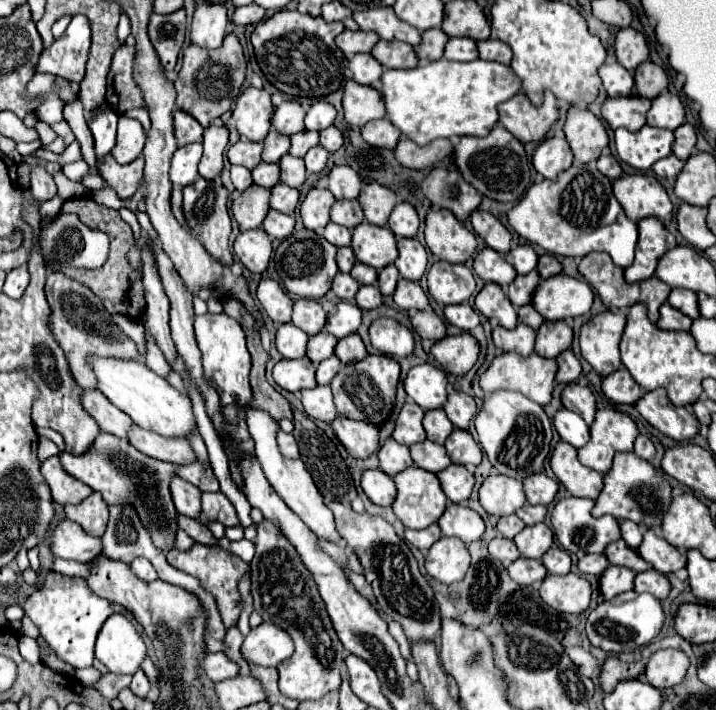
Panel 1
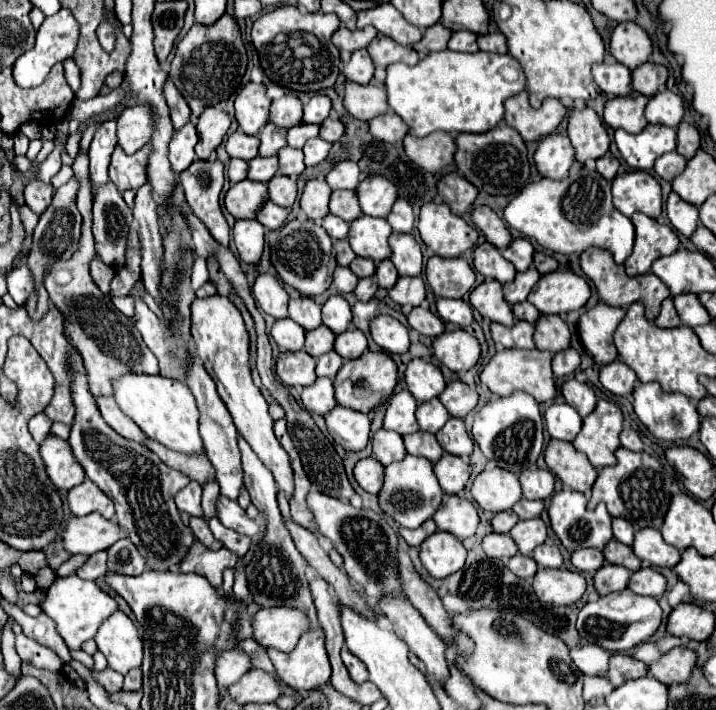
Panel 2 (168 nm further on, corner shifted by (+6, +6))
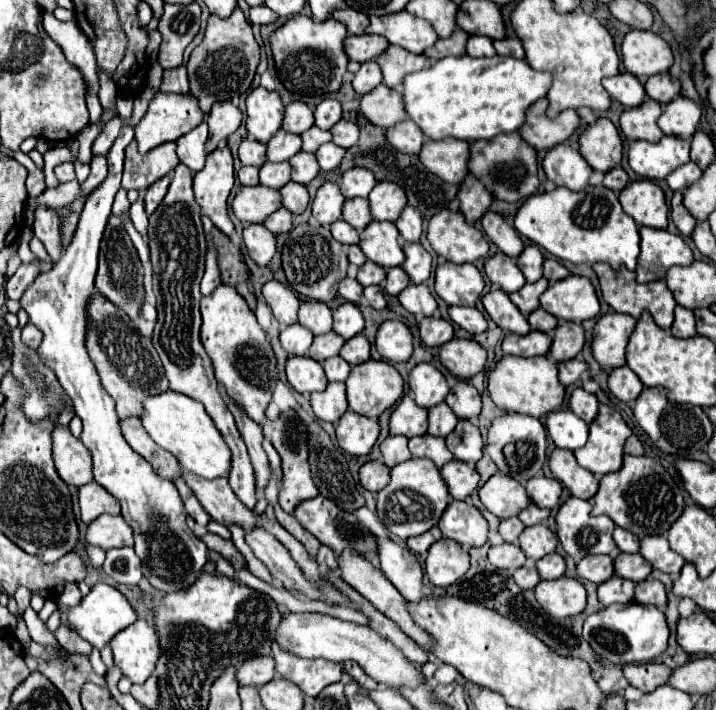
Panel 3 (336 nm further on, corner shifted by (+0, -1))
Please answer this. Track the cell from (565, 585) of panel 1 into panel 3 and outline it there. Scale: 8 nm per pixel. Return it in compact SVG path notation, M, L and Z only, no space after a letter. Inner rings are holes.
M571 577L541 581L535 587L537 603L555 619L575 617L585 609L585 587Z

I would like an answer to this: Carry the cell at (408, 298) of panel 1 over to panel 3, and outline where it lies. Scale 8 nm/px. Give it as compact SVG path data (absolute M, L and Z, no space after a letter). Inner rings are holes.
M425 283L405 287L399 295L399 301L409 313L415 316L418 322L424 317L431 317L437 311L437 301Z

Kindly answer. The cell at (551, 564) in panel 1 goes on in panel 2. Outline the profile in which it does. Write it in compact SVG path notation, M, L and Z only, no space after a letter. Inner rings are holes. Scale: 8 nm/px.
M555 544L537 546L533 552L533 558L539 564L539 568L561 568L563 566L563 556L559 552L559 546L555 546Z

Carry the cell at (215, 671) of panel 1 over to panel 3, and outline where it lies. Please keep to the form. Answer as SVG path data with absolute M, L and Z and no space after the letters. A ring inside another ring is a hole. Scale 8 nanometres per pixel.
M255 657L239 667L239 685L261 687L275 677L273 657Z

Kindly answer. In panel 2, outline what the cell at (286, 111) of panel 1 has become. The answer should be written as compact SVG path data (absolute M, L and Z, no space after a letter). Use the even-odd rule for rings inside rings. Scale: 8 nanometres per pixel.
M285 94L279 100L273 100L271 104L271 116L269 122L281 126L281 128L291 128L301 124L301 116L303 116L303 104L297 96Z

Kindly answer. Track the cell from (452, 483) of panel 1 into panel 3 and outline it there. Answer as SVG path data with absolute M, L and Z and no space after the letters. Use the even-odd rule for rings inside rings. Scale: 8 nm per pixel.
M449 461L443 469L441 475L449 487L451 497L455 499L467 499L471 491L479 485L479 473L475 467L463 461Z

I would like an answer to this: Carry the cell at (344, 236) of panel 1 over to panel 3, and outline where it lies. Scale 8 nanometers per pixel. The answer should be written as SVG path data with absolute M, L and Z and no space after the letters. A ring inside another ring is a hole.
M339 219L339 221L335 221L335 223L331 225L331 233L333 233L333 237L335 237L339 243L343 243L343 245L359 243L359 233L357 233L357 229L351 227L349 223L345 223L343 219Z

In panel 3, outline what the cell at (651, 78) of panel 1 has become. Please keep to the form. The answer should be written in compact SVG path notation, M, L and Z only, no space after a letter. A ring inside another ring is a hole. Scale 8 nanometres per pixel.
M659 73L659 75L651 75L647 79L645 91L651 99L659 101L661 105L667 105L669 101L673 101L679 95L681 83L679 83L679 79L671 77L669 73Z

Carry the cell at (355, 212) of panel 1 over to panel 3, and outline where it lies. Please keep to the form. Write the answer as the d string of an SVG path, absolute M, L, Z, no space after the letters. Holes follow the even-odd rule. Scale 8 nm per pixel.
M363 197L347 199L343 205L343 215L341 215L349 225L353 225L357 231L363 231L371 223L371 211L369 211L369 201Z

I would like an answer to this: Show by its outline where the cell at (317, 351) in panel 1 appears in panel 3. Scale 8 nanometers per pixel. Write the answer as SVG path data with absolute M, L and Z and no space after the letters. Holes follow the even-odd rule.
M333 331L327 333L327 335L317 335L317 337L313 339L313 345L311 345L309 355L311 355L311 359L323 363L325 359L339 355L343 343L345 343L345 339L339 337L339 335L335 335Z

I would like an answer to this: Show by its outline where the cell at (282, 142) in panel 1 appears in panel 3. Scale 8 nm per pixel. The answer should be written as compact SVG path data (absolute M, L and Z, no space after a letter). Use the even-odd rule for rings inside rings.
M279 129L267 143L269 161L289 161L299 151L301 151L301 137L285 129Z

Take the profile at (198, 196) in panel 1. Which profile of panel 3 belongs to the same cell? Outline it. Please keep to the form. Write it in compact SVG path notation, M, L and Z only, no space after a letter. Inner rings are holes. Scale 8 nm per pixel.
M219 147L207 155L205 167L195 173L193 177L193 189L195 199L201 205L203 215L207 215L217 229L221 229L225 235L233 235L233 221L227 213L227 197L235 183L233 173L233 157L231 149Z

